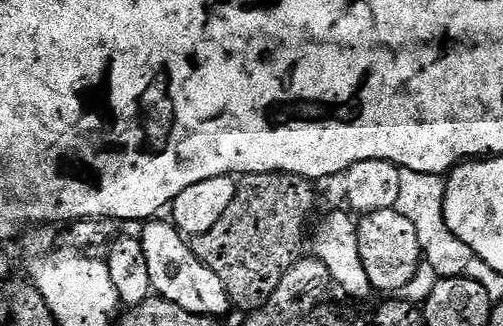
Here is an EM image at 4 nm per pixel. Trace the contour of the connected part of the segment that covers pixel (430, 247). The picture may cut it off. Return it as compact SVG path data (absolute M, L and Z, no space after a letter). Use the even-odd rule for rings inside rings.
M400 169L400 196L396 199L394 208L404 215L416 227L416 236L420 239L422 256L425 264L436 271L441 279L444 277L463 276L475 257L474 252L448 227L444 219L444 195L446 194L446 177L441 173L425 173L424 171L408 171Z

